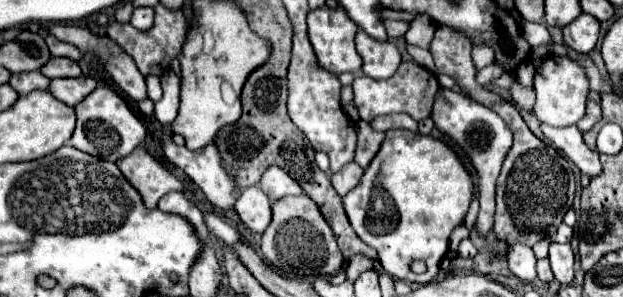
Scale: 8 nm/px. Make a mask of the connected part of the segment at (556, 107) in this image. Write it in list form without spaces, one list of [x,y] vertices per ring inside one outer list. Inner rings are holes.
[[[548,54],[544,58],[544,62],[536,68],[534,92],[536,92],[534,114],[540,122],[546,122],[546,124],[556,126],[556,128],[572,126],[584,116],[586,98],[588,98],[588,92],[590,92],[586,70],[576,60],[572,60],[570,56]]]

